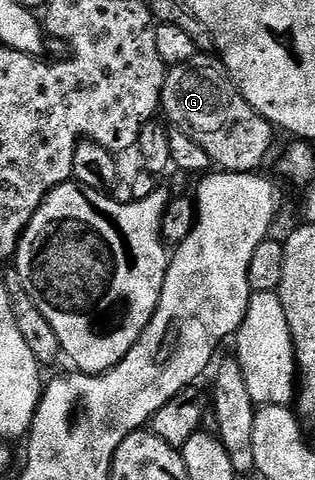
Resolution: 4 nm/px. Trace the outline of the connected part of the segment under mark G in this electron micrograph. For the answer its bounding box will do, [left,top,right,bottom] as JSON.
[160,54,275,173]

